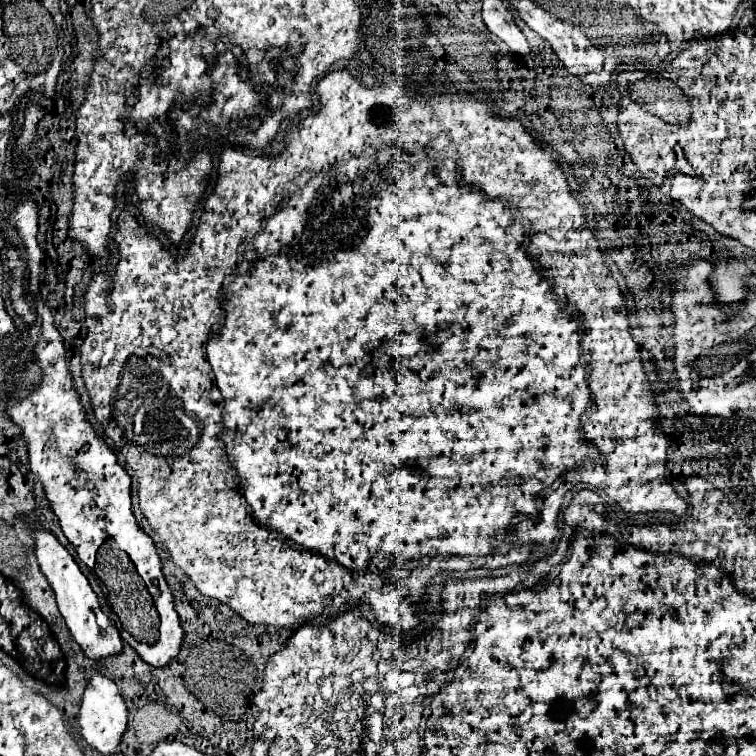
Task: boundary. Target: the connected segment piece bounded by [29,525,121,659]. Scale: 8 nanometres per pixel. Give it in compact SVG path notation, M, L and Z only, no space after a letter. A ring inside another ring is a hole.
M29 525L29 527L31 527L33 541L35 541L35 557L37 557L37 563L41 567L41 573L47 577L51 589L55 591L57 607L59 607L71 635L75 637L75 641L81 645L85 655L91 659L103 659L103 657L119 653L121 651L119 631L111 625L109 617L103 615L99 601L97 601L97 595L93 593L89 581L81 573L79 565L73 561L69 551L57 541L57 537L49 529L43 529L37 525Z

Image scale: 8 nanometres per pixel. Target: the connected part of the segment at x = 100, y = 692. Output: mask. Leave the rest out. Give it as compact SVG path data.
M95 673L85 691L83 691L83 699L81 699L81 711L79 711L79 727L81 727L81 737L95 747L99 753L103 755L111 755L117 751L117 745L121 741L121 735L125 733L127 727L127 707L123 697L119 695L119 689L115 685L115 681L107 679L101 673Z

